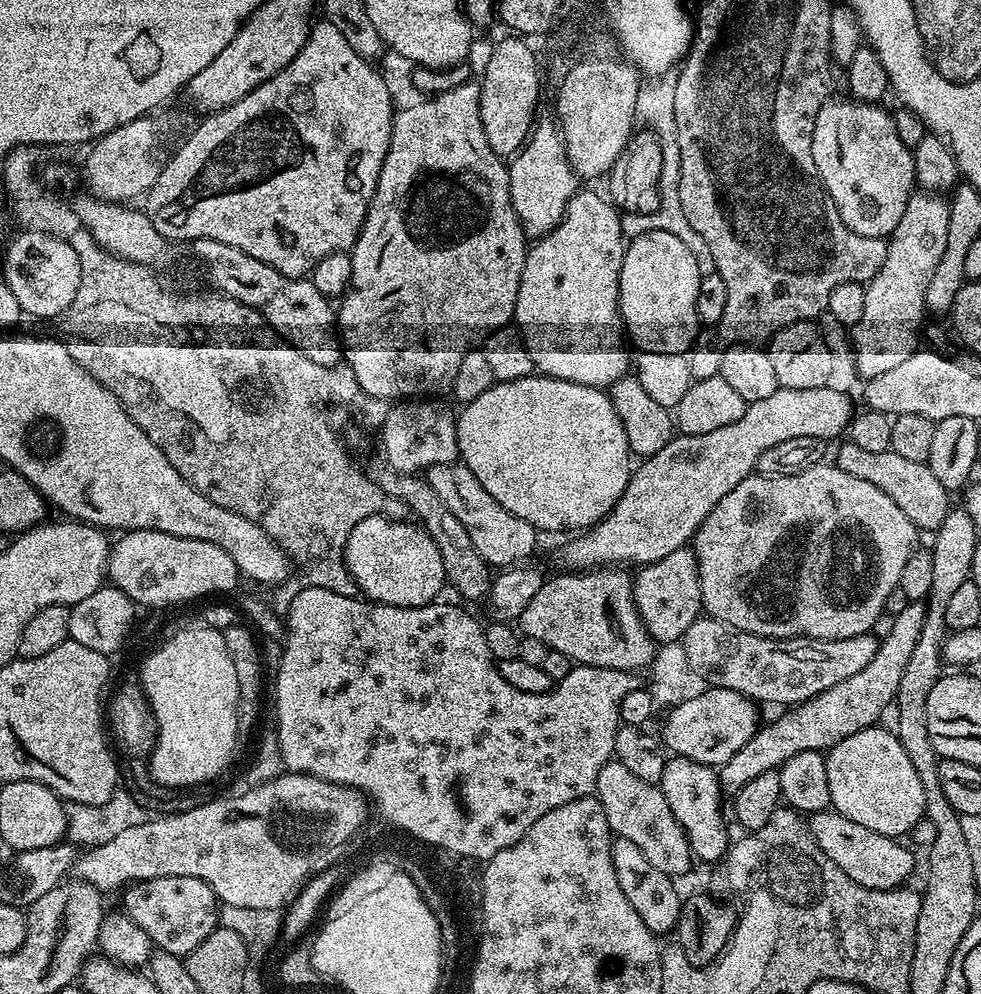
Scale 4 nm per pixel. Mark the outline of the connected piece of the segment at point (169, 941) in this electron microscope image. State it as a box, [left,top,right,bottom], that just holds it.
[123,876,221,958]

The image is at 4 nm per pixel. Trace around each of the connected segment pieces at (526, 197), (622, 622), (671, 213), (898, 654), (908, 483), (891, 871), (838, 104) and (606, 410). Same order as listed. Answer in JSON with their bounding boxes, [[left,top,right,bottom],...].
[[508,119,578,238],[518,566,658,673],[620,82,714,276],[719,602,925,798],[834,442,950,533],[807,810,912,890],[812,99,917,237],[456,374,630,534]]

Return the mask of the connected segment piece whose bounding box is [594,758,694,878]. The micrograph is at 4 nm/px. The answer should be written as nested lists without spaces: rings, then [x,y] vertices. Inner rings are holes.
[[[615,758],[608,760],[602,770],[598,770],[598,782],[594,793],[597,800],[606,810],[606,822],[619,839],[634,842],[642,854],[662,874],[680,878],[683,872],[688,872],[694,865],[694,857],[684,828],[674,818],[674,810],[670,810],[670,802],[656,785],[638,778],[638,774],[630,774],[626,766]]]

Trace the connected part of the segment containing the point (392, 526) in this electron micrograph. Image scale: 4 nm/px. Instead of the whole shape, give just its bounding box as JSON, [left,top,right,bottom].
[344,514,446,608]

